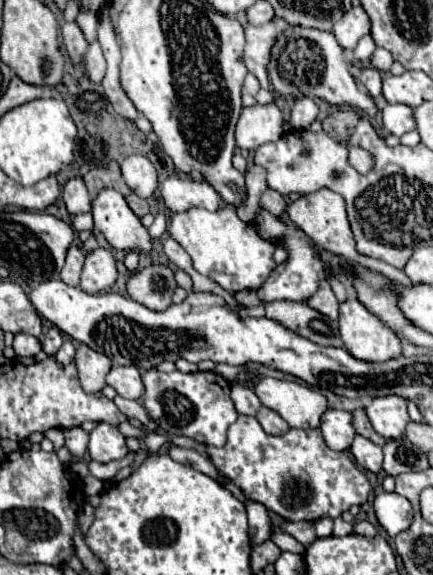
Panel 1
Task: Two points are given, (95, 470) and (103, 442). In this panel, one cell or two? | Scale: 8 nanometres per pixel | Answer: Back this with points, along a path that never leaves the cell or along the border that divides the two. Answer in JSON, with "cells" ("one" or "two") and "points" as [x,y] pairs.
{"cells":"two","points":[[88,460],[101,462],[102,464],[107,464],[108,462],[113,462],[114,460],[121,460],[122,458],[125,458],[127,455],[130,454]]}

